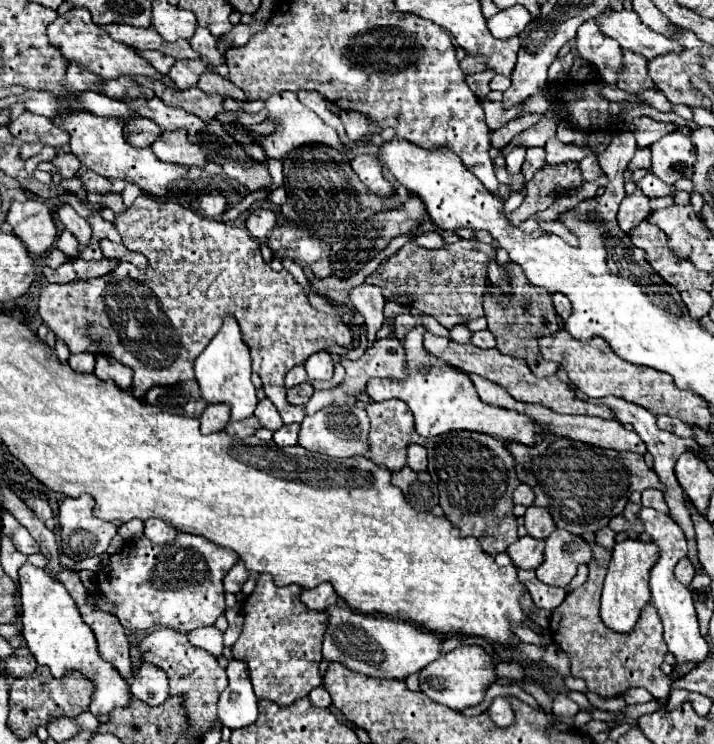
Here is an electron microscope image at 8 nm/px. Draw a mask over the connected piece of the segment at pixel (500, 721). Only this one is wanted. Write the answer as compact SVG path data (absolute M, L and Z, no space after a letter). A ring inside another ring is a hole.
M496 698L486 712L492 716L492 720L498 726L510 726L510 724L514 724L514 710L512 710L508 698Z

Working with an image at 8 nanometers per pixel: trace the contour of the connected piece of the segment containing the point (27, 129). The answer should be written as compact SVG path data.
M22 112L16 120L8 124L8 128L12 136L22 142L42 142L52 148L64 148L68 144L66 130L58 128L52 120L32 112Z

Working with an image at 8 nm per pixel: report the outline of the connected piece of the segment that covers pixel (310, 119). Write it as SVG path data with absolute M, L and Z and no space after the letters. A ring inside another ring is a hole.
M278 92L278 94L272 94L268 100L266 100L266 108L270 112L270 116L266 118L268 122L274 122L276 124L276 132L268 138L260 138L258 144L266 150L268 158L284 158L286 152L302 146L302 144L312 144L312 142L320 142L320 144L326 144L326 146L332 146L340 152L350 152L350 148L344 148L340 144L340 138L336 134L336 130L332 126L326 126L320 116L316 112L312 112L310 108L306 108L294 92Z

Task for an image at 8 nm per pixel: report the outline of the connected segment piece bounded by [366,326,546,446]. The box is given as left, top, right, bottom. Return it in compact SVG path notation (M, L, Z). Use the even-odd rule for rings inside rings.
M416 326L408 332L408 340L404 340L406 366L410 368L410 376L406 376L404 380L384 378L376 382L368 382L366 392L374 402L382 402L388 398L398 398L406 402L414 414L416 432L424 438L440 436L444 432L454 432L454 430L470 430L470 432L484 432L488 436L496 436L504 442L520 442L528 446L528 444L536 444L536 434L546 434L546 430L542 430L540 424L536 424L526 414L484 404L478 398L478 392L466 372L458 370L452 364L446 364L440 358L434 358L432 354L428 356L424 348L424 332L426 332L424 326Z

